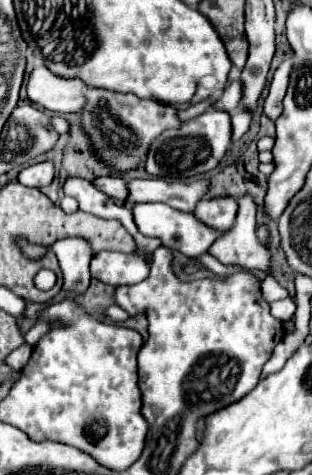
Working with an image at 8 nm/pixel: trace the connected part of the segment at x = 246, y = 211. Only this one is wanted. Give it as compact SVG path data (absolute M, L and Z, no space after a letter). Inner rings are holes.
M252 194L238 198L238 214L234 228L210 246L210 254L224 266L240 266L246 270L262 270L272 274L272 254L256 240L258 206Z

